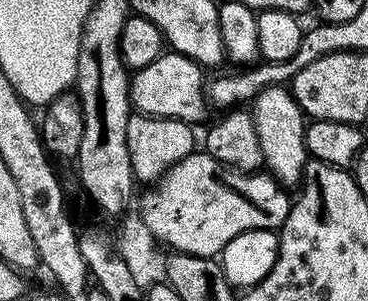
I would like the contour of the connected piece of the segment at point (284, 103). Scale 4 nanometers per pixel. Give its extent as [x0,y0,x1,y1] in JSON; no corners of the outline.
[251,85,309,187]

